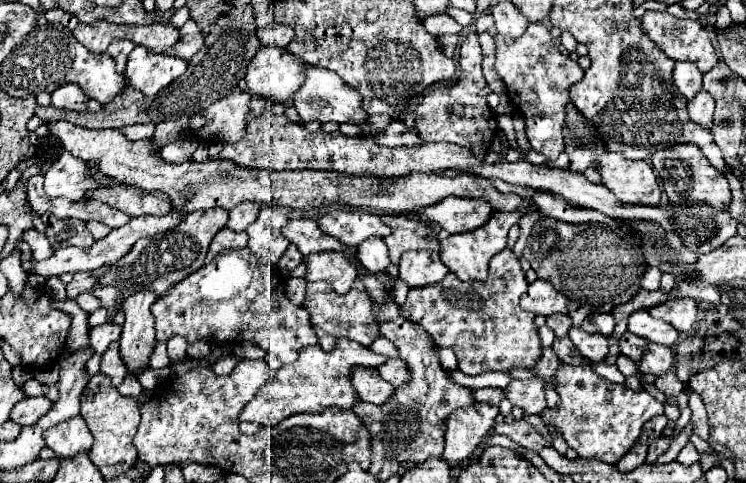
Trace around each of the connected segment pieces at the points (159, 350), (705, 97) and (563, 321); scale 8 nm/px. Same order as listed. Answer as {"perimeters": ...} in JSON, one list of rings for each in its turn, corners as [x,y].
{"perimeters":[[[[155,342],[155,354],[151,354],[151,368],[165,368],[171,364],[171,358],[167,356],[167,348],[163,342]]],[[[701,90],[689,104],[687,104],[687,112],[691,116],[691,120],[695,120],[697,124],[709,128],[711,120],[713,120],[713,110],[715,110],[715,100],[709,92]]],[[[556,313],[547,317],[546,325],[554,331],[556,337],[562,338],[568,335],[571,321],[567,314]]]]}

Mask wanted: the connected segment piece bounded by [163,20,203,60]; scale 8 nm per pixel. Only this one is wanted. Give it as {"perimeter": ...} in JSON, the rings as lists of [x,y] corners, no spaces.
{"perimeter":[[[187,20],[187,24],[179,30],[181,32],[181,38],[179,38],[179,44],[171,46],[171,50],[163,52],[167,56],[177,56],[181,60],[189,60],[197,50],[199,46],[203,44],[203,34],[199,30],[199,26],[193,22],[193,20]]]}

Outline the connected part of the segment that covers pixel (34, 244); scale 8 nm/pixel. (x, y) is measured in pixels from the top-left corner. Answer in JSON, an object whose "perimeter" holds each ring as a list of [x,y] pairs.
{"perimeter":[[[33,228],[33,230],[27,230],[27,232],[25,232],[23,240],[31,246],[35,260],[51,258],[51,250],[53,250],[53,246],[49,244],[49,240],[47,240],[45,234],[41,234],[41,232],[37,232],[37,230]]]}

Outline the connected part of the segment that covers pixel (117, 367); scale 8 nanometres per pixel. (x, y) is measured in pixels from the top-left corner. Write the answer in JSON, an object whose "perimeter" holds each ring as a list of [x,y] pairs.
{"perimeter":[[[111,342],[107,352],[103,354],[101,372],[107,374],[115,382],[113,386],[119,386],[123,378],[127,376],[127,370],[123,370],[123,358],[119,358],[119,342]]]}

